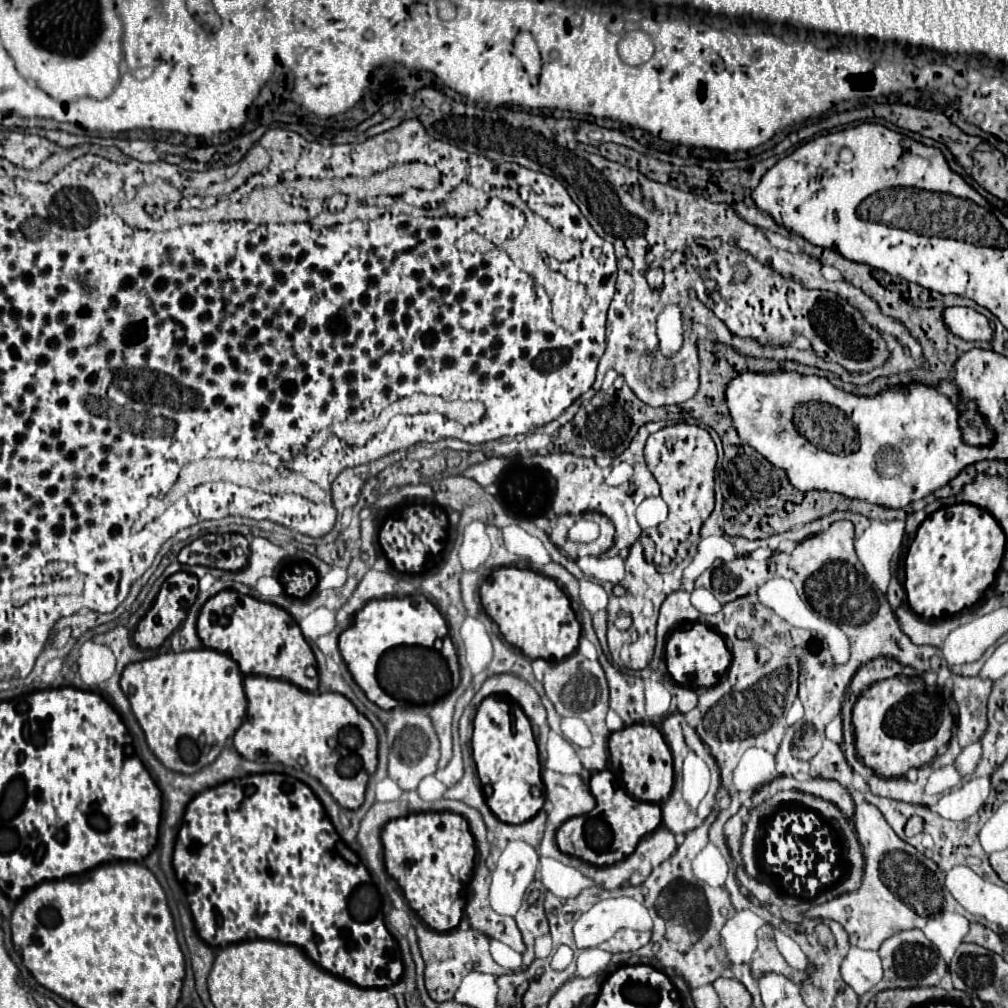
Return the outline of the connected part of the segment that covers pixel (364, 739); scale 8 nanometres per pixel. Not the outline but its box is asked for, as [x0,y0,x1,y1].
[234,675,378,809]

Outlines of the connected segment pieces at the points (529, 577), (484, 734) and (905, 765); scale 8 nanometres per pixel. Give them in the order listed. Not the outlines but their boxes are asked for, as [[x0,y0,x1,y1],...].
[[480,567,580,661],[472,695,544,825],[852,677,954,779]]

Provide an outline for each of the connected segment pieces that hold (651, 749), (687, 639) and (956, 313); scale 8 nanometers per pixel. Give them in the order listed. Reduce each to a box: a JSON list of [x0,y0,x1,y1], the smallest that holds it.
[[610,725,674,803],[664,623,732,689],[944,307,992,341]]

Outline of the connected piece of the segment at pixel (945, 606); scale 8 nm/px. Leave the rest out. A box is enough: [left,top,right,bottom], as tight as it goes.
[906,503,1004,619]

